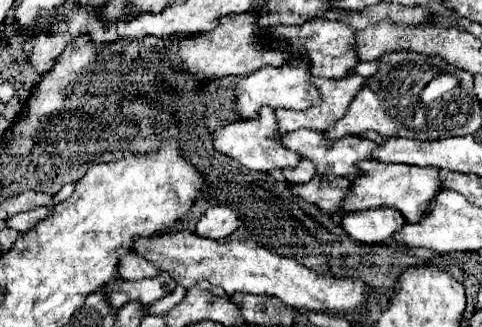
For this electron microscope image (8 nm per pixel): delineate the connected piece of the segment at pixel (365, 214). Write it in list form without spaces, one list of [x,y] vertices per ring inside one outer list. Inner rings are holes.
[[[376,207],[346,213],[340,219],[340,227],[358,243],[384,243],[404,225],[404,217],[398,209]]]

